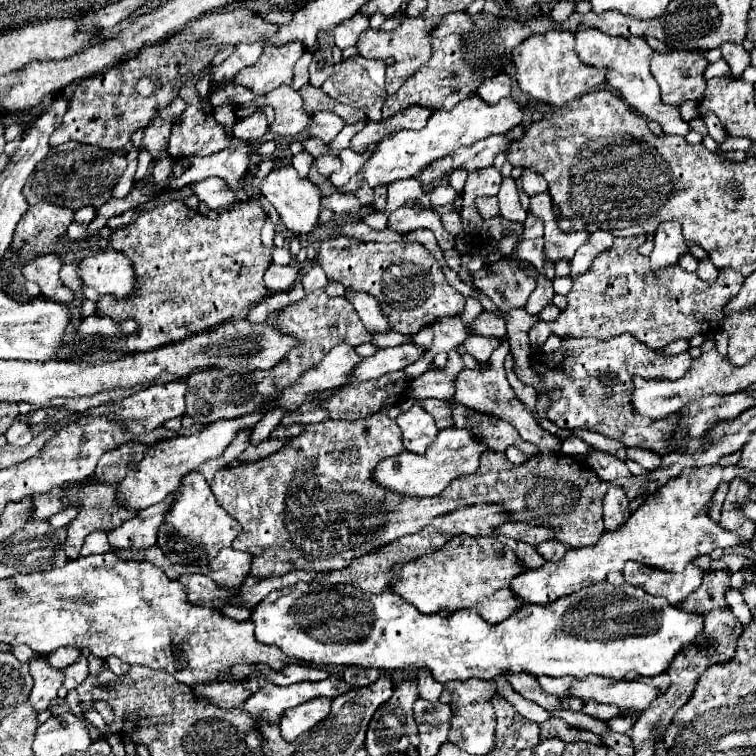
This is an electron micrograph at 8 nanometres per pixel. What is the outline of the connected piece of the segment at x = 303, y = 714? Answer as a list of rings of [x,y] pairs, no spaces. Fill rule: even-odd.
[[[311,699],[307,703],[301,703],[299,707],[287,709],[281,715],[281,735],[285,741],[295,741],[301,733],[313,729],[321,719],[325,719],[331,711],[331,699]]]

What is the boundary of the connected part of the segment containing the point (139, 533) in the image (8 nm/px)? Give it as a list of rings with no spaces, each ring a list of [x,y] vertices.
[[[171,493],[161,503],[139,511],[131,521],[113,529],[109,533],[111,547],[113,549],[127,549],[127,547],[147,549],[147,547],[155,545],[159,525],[163,523],[163,517],[169,513],[175,499],[177,499],[177,493]]]

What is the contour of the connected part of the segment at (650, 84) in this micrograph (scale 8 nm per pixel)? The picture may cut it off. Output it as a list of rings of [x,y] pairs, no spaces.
[[[579,29],[575,33],[575,37],[577,37],[575,51],[577,51],[579,59],[593,67],[607,67],[607,83],[613,87],[613,91],[617,91],[621,95],[621,99],[631,109],[635,109],[639,115],[645,115],[647,119],[657,121],[661,125],[663,133],[667,133],[667,135],[685,137],[691,131],[689,123],[685,123],[681,119],[679,107],[667,105],[661,101],[659,87],[657,87],[653,75],[649,73],[649,61],[651,61],[653,49],[647,45],[647,41],[643,37],[629,37],[629,39],[611,37],[607,33],[601,33],[599,29]]]

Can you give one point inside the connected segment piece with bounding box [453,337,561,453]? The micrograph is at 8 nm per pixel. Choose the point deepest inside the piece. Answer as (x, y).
(488, 391)

